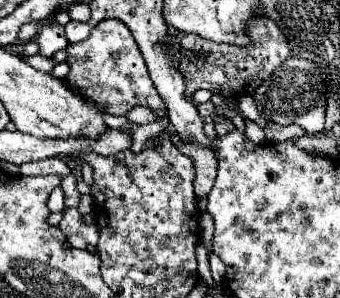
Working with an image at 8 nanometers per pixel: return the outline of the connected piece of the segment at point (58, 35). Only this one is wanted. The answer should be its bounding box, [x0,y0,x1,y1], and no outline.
[36,26,68,58]

